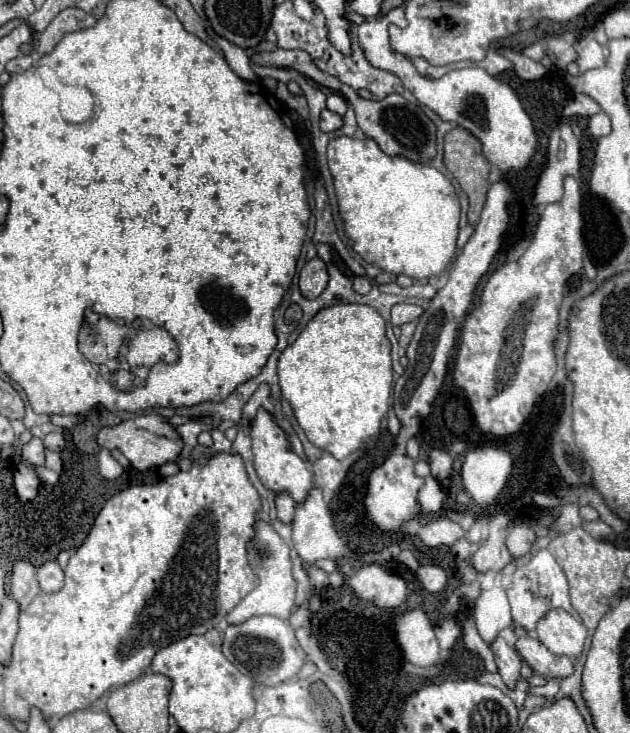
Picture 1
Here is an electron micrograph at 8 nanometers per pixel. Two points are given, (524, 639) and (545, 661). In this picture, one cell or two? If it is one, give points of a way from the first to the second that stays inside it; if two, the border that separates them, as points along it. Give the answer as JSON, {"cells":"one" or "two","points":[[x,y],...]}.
{"cells":"one","points":[[534,650]]}

